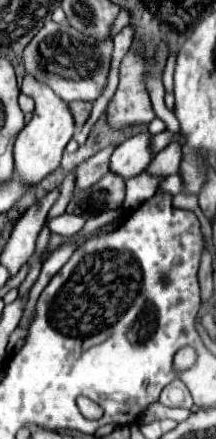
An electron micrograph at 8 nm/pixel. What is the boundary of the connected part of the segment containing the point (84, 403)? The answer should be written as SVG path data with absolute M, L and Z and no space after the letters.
M77 398L77 406L81 414L89 420L98 420L103 415L103 409L88 398Z

